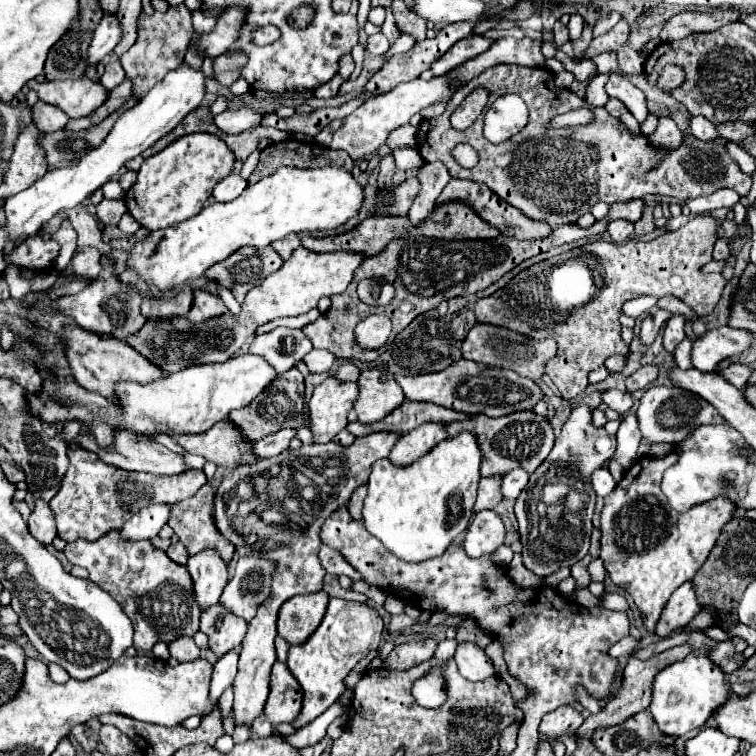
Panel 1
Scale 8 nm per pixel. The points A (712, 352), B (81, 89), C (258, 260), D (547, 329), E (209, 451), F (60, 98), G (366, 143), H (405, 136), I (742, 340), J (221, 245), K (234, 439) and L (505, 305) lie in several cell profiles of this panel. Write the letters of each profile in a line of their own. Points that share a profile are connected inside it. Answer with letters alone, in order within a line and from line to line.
A I
B F
C
D L
E K
G
H
J

